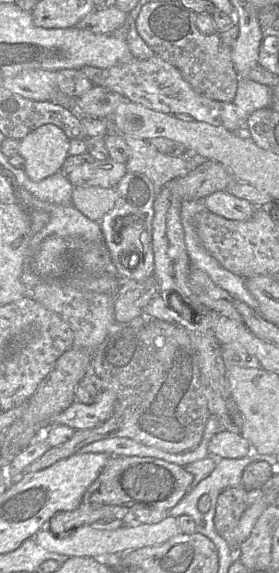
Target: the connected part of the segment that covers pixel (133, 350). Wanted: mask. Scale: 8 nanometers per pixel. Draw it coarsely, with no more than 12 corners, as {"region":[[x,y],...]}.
{"region":[[150,319],[104,341],[111,417],[23,474],[106,438],[195,449],[211,413],[190,331]]}

